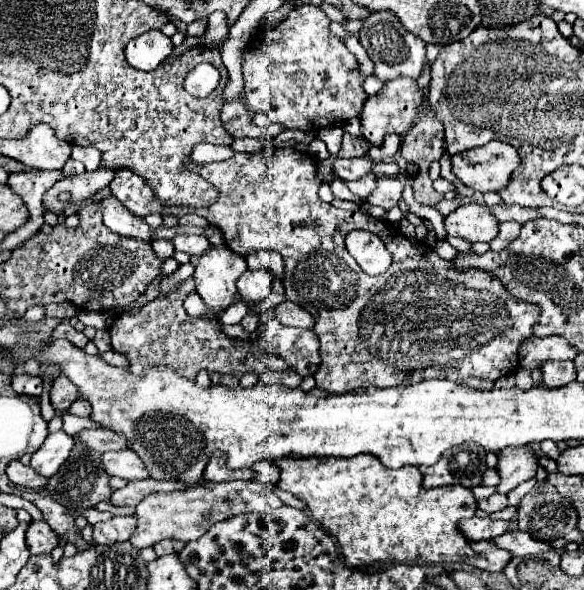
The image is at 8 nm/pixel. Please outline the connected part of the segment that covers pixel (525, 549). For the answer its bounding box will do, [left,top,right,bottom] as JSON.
[492,530,552,556]

